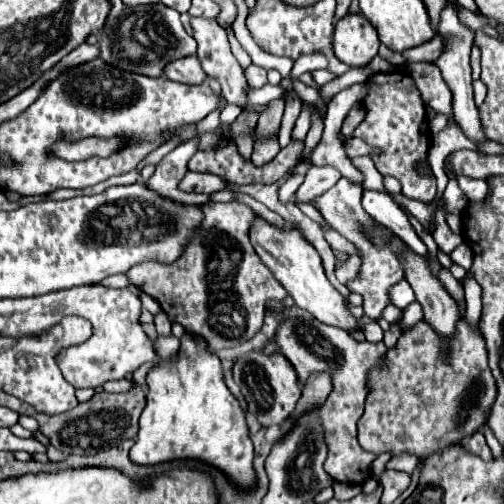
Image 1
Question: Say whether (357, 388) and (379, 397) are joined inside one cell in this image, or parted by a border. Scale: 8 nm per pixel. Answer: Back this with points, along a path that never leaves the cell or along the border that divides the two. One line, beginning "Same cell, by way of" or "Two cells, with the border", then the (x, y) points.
Two cells, with the border (357, 431), (357, 423), (365, 412), (365, 403), (368, 394), (371, 392), (369, 373), (372, 370), (384, 367), (386, 357)

